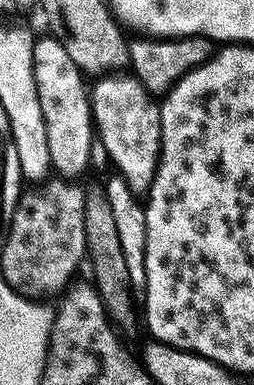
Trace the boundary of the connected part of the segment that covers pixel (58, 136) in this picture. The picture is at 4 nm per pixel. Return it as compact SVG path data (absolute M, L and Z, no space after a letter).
M51 35L36 37L34 43L34 83L38 87L38 103L42 107L42 119L46 119L46 143L50 143L50 159L53 170L65 179L79 178L79 173L88 169L92 161L92 141L94 145L94 122L92 120L92 98L90 85L85 74L81 73L78 63L70 59L66 47L58 43L58 39Z

